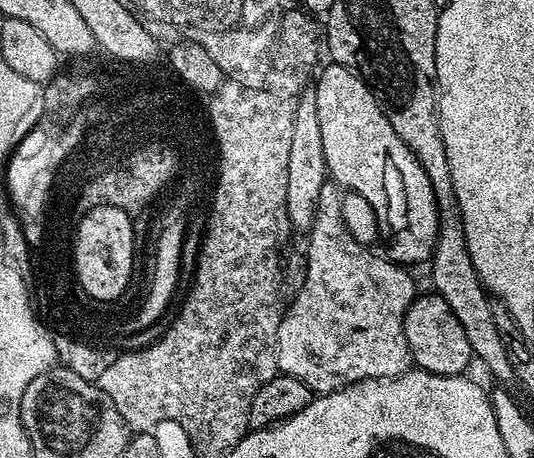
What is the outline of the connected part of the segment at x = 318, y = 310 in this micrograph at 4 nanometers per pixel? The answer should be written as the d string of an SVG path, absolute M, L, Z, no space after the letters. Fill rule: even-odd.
M331 181L322 185L314 221L307 232L308 268L304 271L304 284L292 304L287 304L280 320L276 338L276 365L283 374L298 377L314 393L328 395L343 387L367 379L393 379L413 366L412 350L404 332L406 309L418 294L411 270L393 263L383 254L367 251L352 236L344 220L344 199L340 184Z

